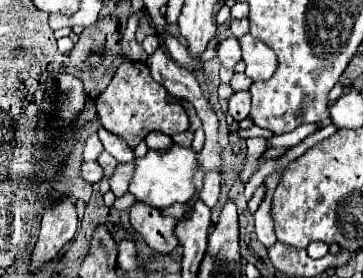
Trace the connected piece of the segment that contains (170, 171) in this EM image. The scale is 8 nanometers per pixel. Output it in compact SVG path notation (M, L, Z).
M171 145L163 151L149 151L143 159L135 161L135 175L131 179L129 191L149 205L157 205L159 209L169 207L173 203L187 203L195 195L193 173L197 169L197 153L191 147Z

